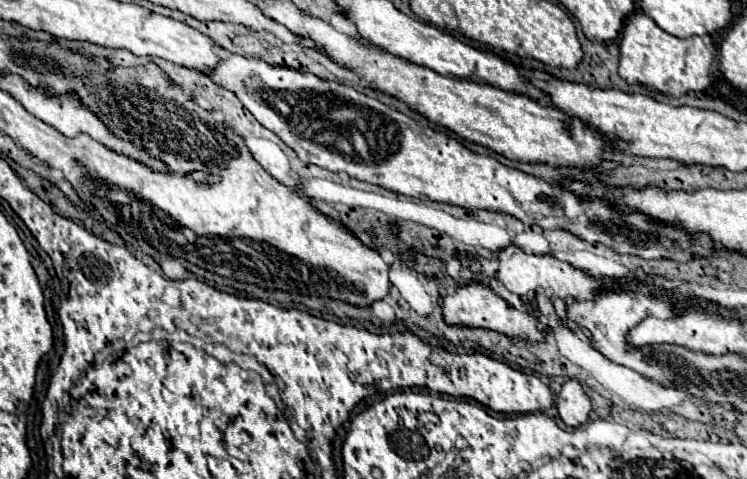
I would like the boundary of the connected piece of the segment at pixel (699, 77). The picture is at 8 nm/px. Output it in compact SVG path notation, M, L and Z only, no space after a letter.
M632 14L624 26L622 42L620 42L620 68L618 74L628 84L642 84L652 90L658 90L666 96L680 98L686 92L704 92L712 83L711 65L714 56L710 48L702 42L700 36L692 38L676 38L664 32L650 16Z

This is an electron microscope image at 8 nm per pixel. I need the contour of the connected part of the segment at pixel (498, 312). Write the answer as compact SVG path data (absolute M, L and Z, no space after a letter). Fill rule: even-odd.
M464 286L458 288L456 294L444 296L442 310L444 310L444 320L448 324L466 324L466 326L480 326L480 328L490 328L496 332L502 332L506 336L520 336L520 338L530 338L530 340L542 340L544 332L538 328L536 316L528 314L530 304L524 304L524 310L508 308L506 300L502 300L498 294L494 294L488 286Z

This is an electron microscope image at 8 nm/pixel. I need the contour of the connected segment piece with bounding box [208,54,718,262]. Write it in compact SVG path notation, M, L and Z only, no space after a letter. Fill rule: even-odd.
M240 54L220 60L208 76L214 84L234 92L250 114L292 148L300 160L330 172L346 172L350 178L378 184L410 198L428 198L466 210L486 208L512 214L524 224L564 228L586 242L602 242L620 254L636 254L648 260L672 258L686 262L718 250L706 234L690 236L678 226L666 226L644 214L618 214L600 200L578 202L572 192L502 166L496 158L474 154L458 140L432 128L422 128L416 120L342 82L322 80L286 66L270 66L264 60Z

